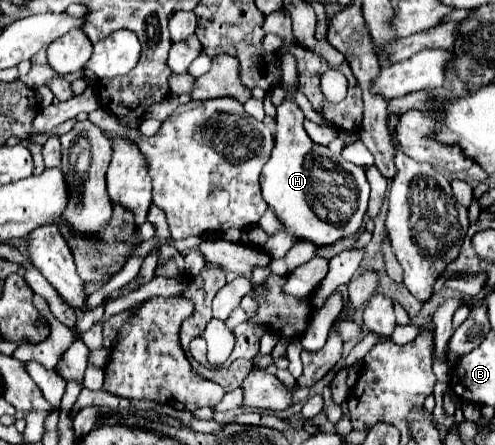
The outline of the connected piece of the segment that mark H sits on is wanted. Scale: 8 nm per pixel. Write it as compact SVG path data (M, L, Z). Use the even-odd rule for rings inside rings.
M292 99L284 101L278 107L274 135L276 145L260 173L262 197L284 226L270 235L264 245L266 253L272 259L284 257L298 241L310 241L316 247L326 247L340 239L352 237L360 229L368 205L370 185L366 181L366 173L360 167L344 161L340 155L330 157L332 153L326 147L314 145L312 139L306 135L302 121L304 115ZM314 147L318 147L318 151L314 151ZM314 213L326 221L314 217Z

